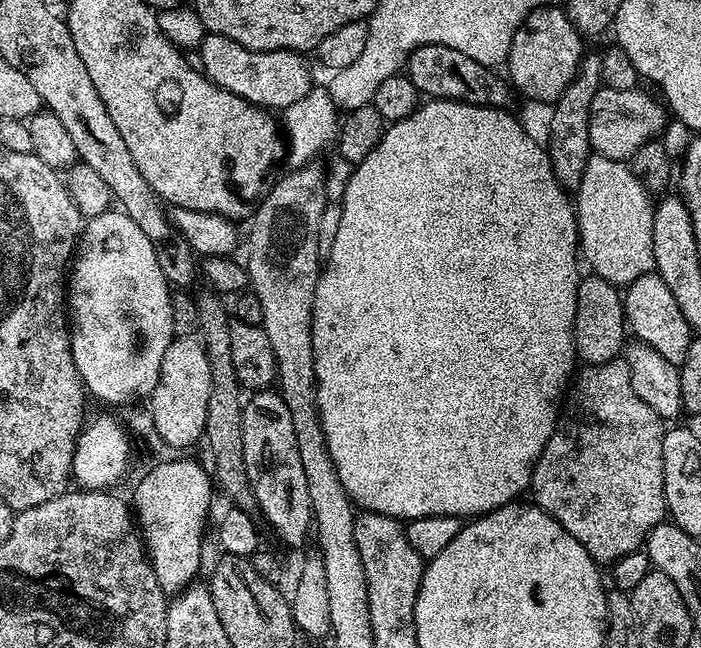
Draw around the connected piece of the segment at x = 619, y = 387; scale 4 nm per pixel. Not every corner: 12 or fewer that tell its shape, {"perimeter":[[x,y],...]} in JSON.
{"perimeter":[[581,367],[530,496],[608,566],[665,519],[666,424]]}

